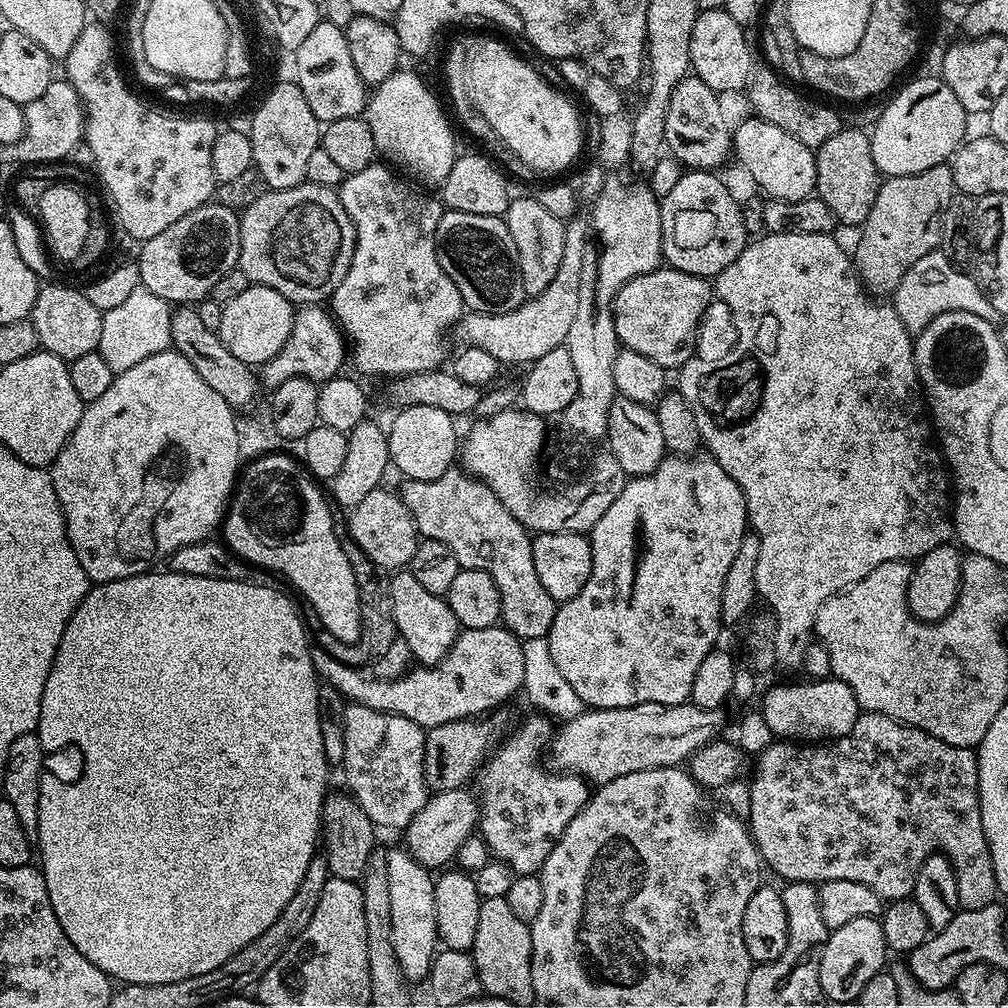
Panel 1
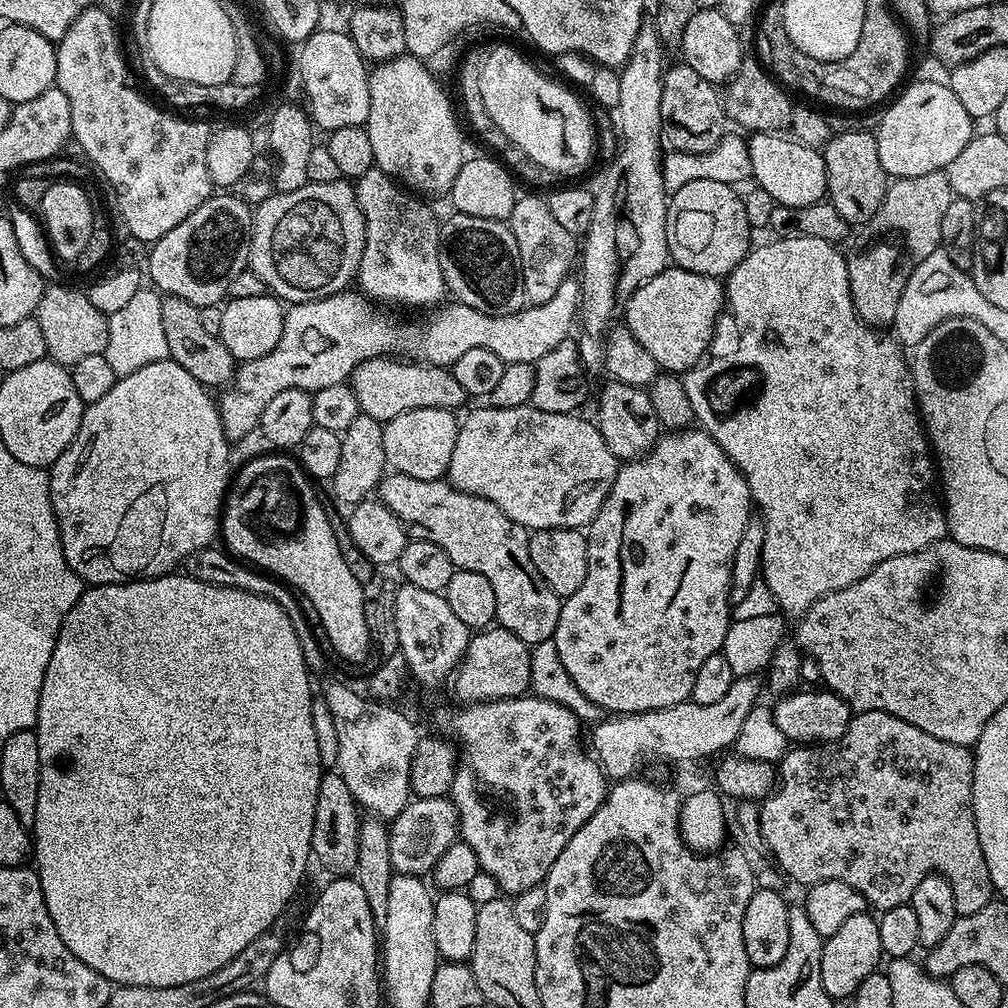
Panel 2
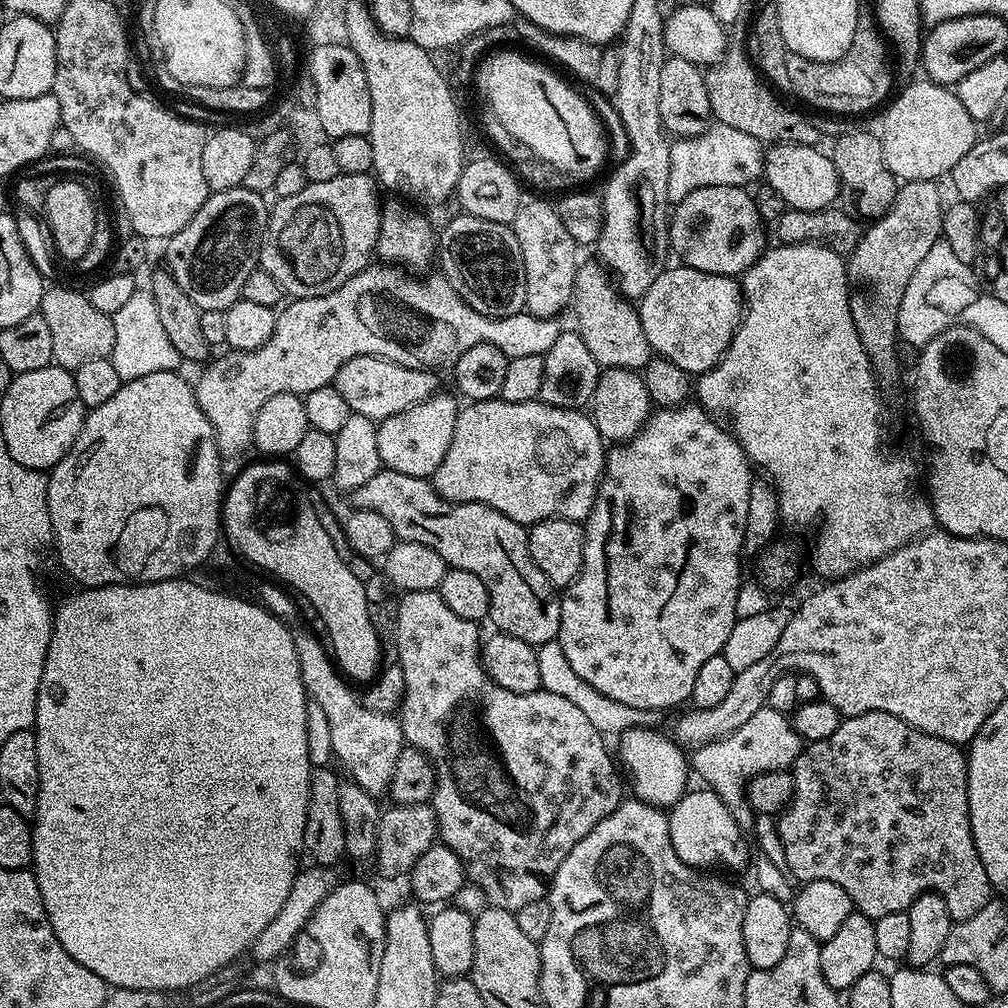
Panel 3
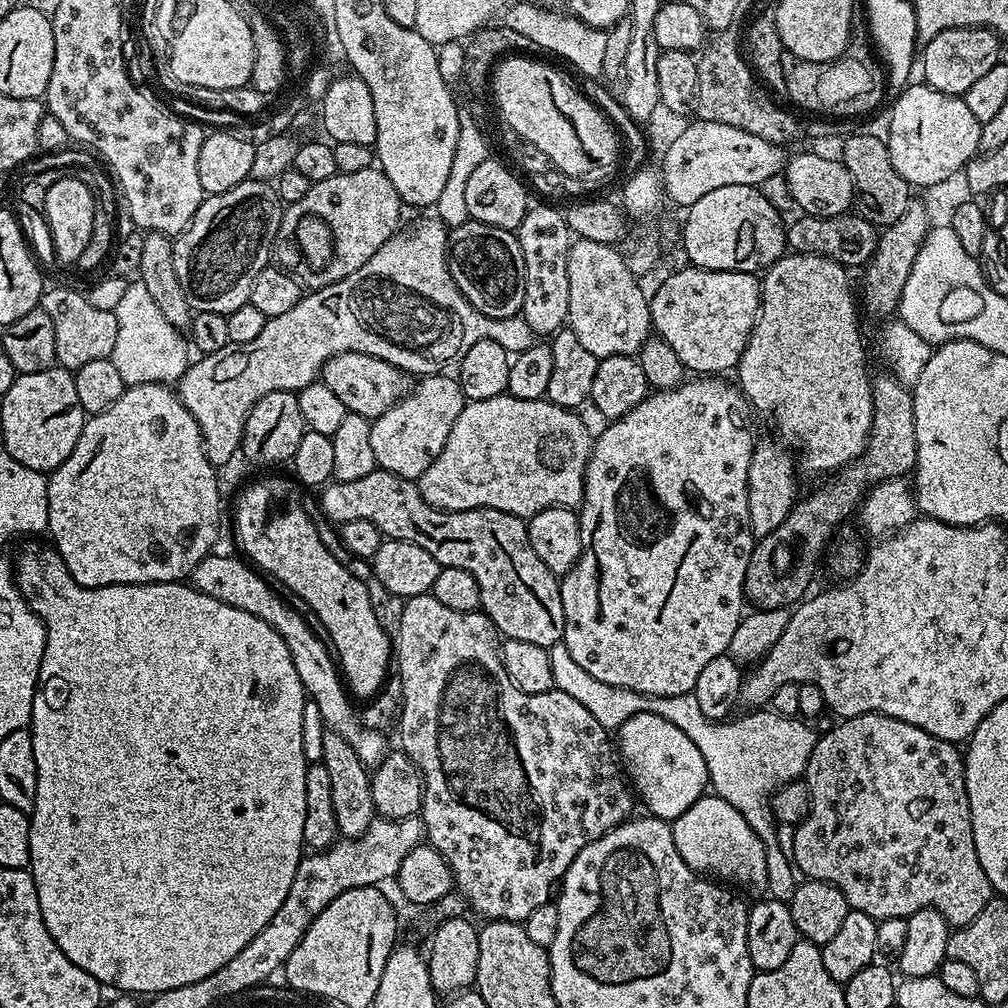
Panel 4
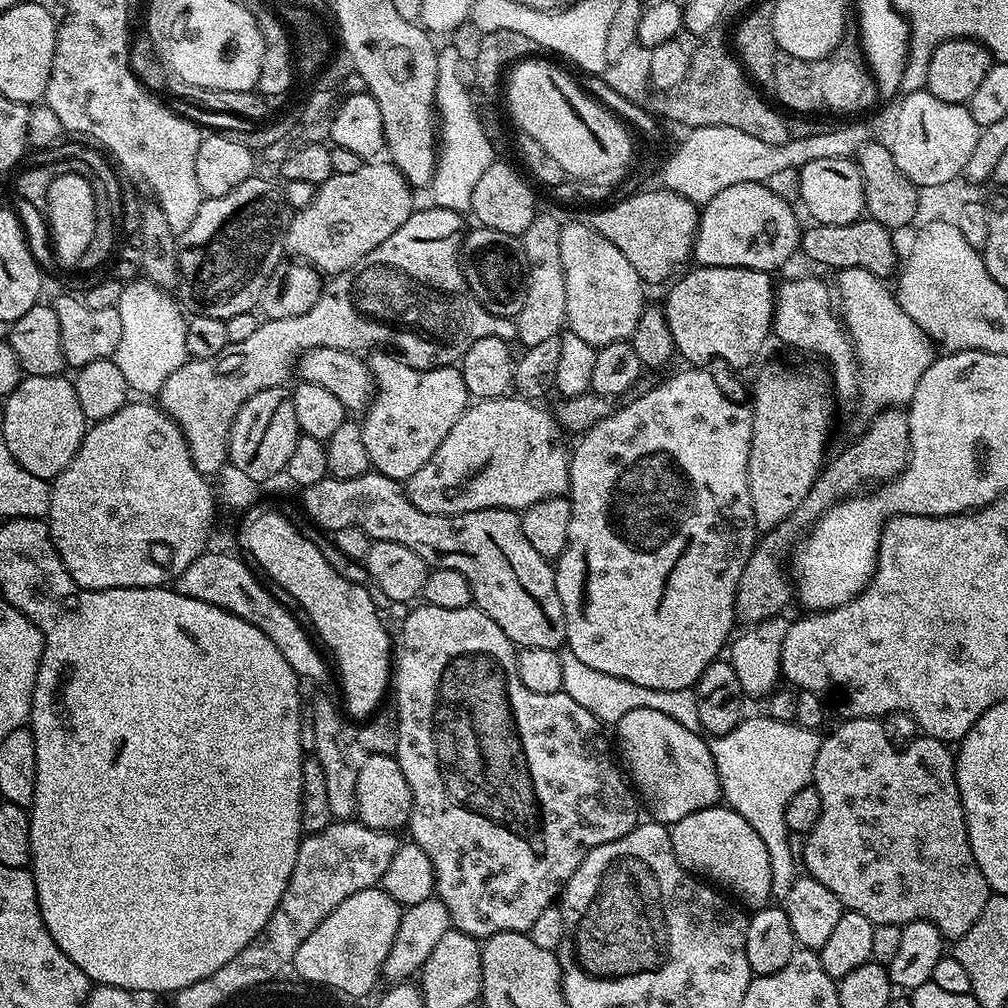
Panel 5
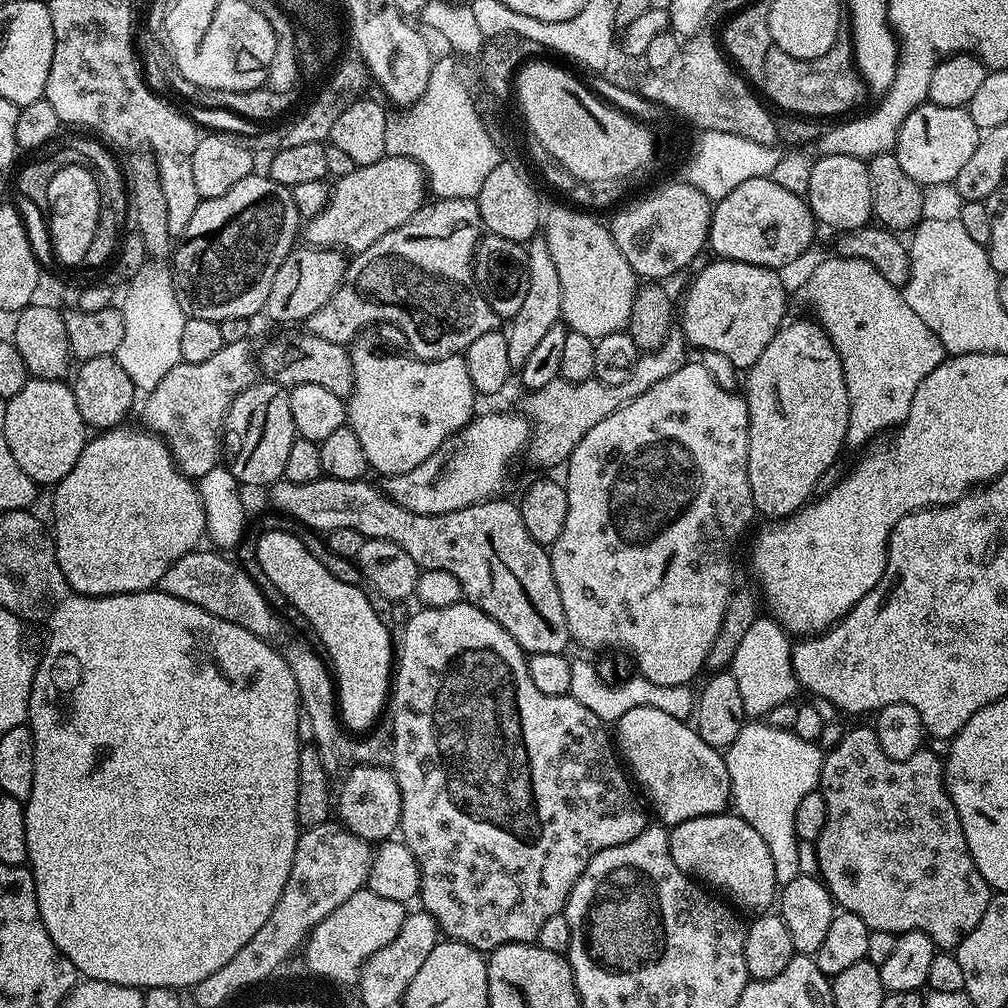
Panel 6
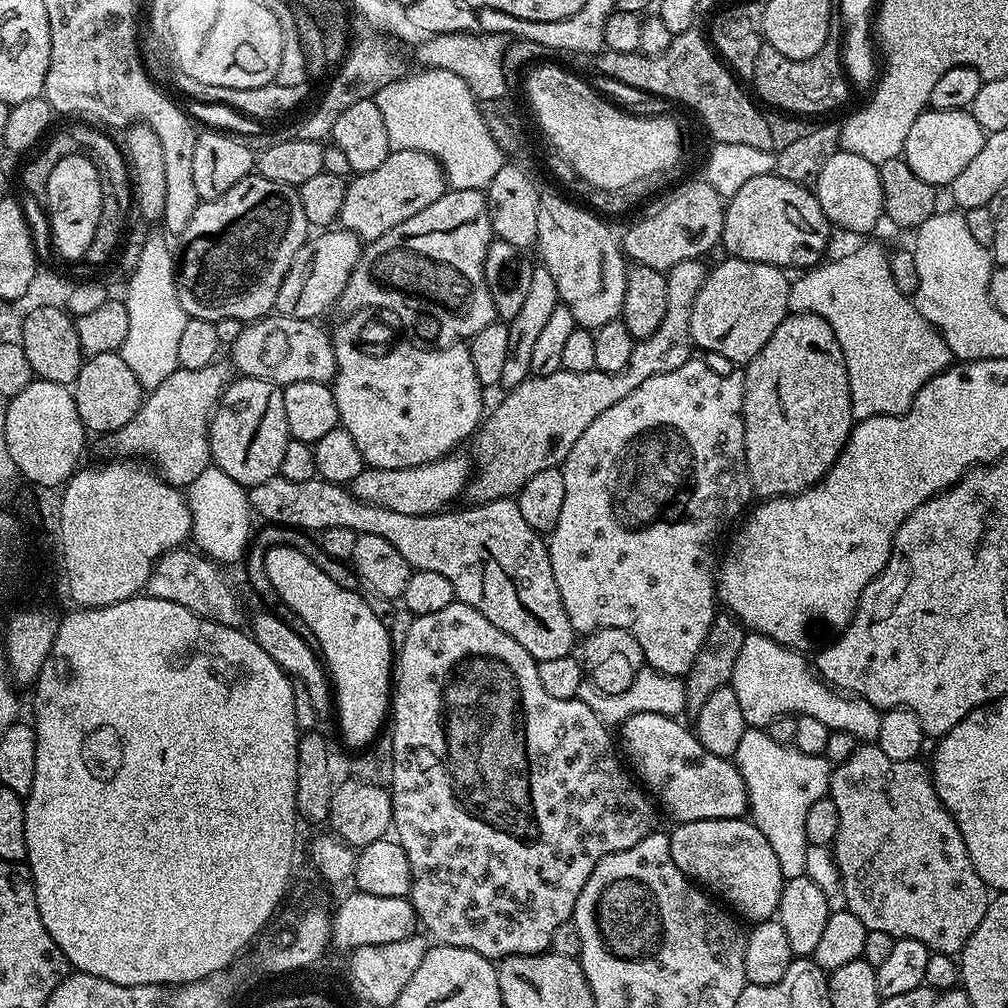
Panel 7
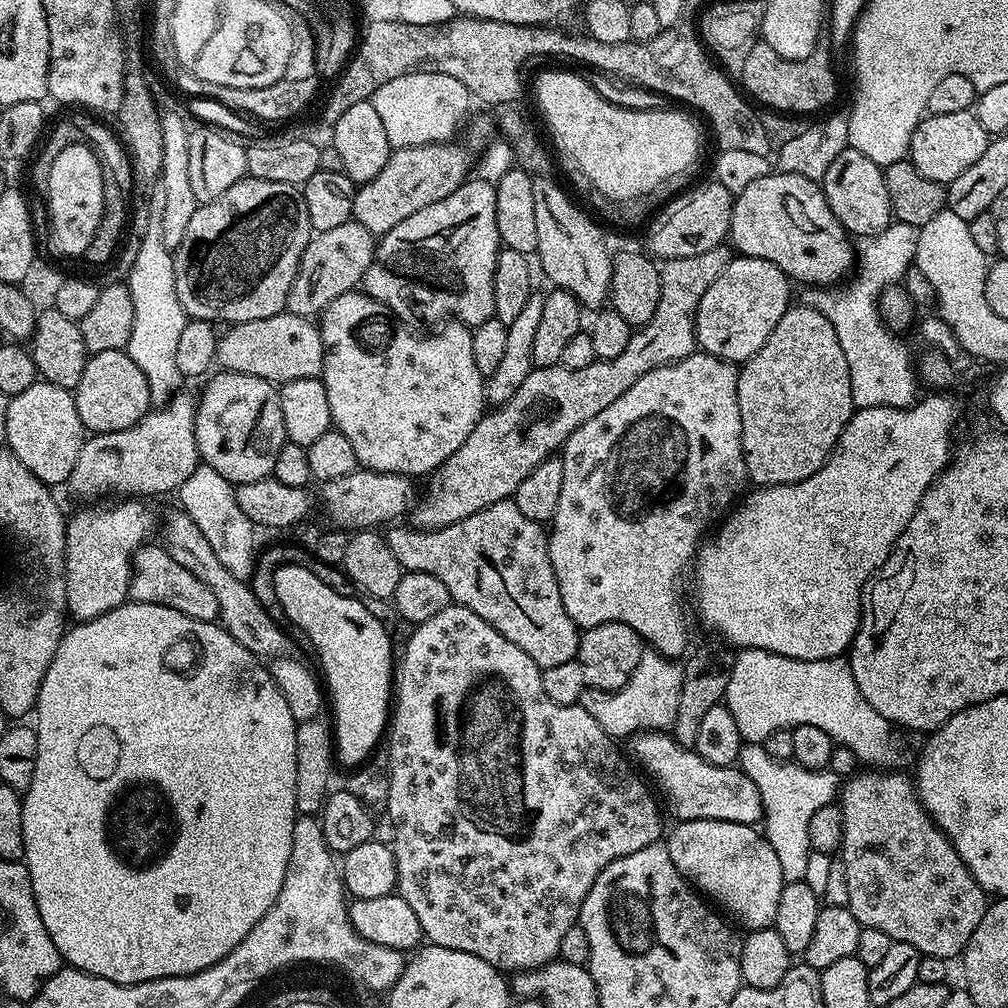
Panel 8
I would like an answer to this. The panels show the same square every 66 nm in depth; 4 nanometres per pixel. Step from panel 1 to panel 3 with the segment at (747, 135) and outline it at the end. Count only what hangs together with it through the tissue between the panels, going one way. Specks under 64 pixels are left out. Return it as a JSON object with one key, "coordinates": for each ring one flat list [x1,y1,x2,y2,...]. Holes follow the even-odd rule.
{"coordinates":[[773,144,767,149,763,179,766,181,767,187,773,188,784,199,788,208,797,208,807,212,822,210,833,207,841,199,838,170,834,170,831,155,827,151,819,152,820,150,816,146,802,146,801,144]]}

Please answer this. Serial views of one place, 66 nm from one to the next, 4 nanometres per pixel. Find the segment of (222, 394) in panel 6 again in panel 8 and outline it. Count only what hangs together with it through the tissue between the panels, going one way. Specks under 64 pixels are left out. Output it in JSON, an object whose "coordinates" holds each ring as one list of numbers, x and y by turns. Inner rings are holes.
{"coordinates":[[180,390,163,406,156,406,134,426,121,432,97,432,85,439,82,450,78,450,78,462,74,462,74,470,70,470,70,478,66,481,67,487,72,487,76,496,85,496,85,501,92,502,95,496,104,496,107,492,124,492,129,497,148,498,151,492,175,493,194,474,202,461,198,442,194,434,196,425,197,397]]}

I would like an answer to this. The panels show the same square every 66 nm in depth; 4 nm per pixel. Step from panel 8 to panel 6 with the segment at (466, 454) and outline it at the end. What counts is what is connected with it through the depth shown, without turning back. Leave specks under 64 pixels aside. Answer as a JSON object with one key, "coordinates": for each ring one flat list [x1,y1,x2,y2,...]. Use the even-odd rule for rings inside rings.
{"coordinates":[[679,330,667,336,653,352,645,352,639,358,630,374,630,378,624,379,617,384,604,384,595,378,586,382,571,384,569,380,557,378,554,382,546,382,546,386,531,389,524,400,523,415,526,417,530,428,531,436,526,449,526,456,529,456,540,468,556,468,565,463,568,455,602,422,602,418,610,418,614,410,634,402,638,394,646,394,650,386,662,382,662,378,670,378,674,370,682,370,682,366,689,359,689,345,684,339,684,333]]}

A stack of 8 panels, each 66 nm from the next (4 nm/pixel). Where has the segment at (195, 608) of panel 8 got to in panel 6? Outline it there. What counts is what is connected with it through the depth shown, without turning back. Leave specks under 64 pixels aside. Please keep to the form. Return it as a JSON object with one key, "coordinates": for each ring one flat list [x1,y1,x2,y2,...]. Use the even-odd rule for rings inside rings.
{"coordinates":[[197,550,178,558,178,562,174,562,170,570,162,574,159,591,182,598,182,602,190,602,218,618,226,618,226,622,234,622,263,640,275,641,275,636,286,628,281,613,272,609,273,605,264,597,260,587,245,574,235,559,227,560,224,557,227,555,211,551]]}

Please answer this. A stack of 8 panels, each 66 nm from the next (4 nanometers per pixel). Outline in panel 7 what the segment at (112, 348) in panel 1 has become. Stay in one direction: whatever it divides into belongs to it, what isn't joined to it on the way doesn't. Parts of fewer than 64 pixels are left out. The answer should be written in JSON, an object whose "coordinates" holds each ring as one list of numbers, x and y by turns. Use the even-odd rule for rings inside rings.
{"coordinates":[[163,231,148,232,137,268,126,281,128,296,123,297,126,314,130,314,130,331,119,353,126,366,134,370,134,378,138,378,140,387,145,390,162,386,162,382,166,382,166,378,170,378,170,374,180,367,178,341,190,319,182,310,182,302,178,302,176,260,173,249,172,252,168,249,167,239,169,237]]}

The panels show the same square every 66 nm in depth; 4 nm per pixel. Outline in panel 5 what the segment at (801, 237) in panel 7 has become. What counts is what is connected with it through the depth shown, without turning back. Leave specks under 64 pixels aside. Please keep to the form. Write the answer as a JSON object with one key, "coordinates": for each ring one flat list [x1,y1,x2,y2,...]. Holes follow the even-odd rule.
{"coordinates":[[738,182,738,186,726,186,726,190,718,190,718,194,714,194,714,198,710,198,699,209,699,224,697,226,694,249,695,263,705,268,749,268,750,270,758,270,759,272,767,272,769,274,775,273,775,268,782,267,792,255,797,255,800,247,802,224,796,221,796,212,792,208,795,207,789,201,778,198,778,194,774,194,774,190,770,190,767,183]]}

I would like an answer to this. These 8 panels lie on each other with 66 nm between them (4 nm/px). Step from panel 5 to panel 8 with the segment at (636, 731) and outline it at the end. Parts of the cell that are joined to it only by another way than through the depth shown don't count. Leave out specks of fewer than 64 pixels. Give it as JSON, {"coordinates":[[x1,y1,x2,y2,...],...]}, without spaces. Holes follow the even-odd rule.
{"coordinates":[[662,730,639,733,634,739,634,752,647,772,658,782,662,794,679,821,714,820,738,822,739,825,757,825,764,815,761,795,748,775,736,766,720,767,706,762,695,749,677,743,674,736]]}

